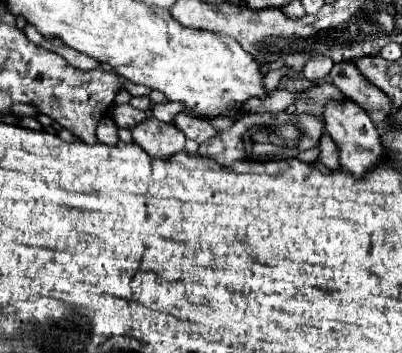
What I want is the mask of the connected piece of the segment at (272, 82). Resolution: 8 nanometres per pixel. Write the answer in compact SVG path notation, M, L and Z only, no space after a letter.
M281 67L281 69L277 69L277 71L269 71L269 73L265 75L265 91L277 89L279 79L281 79L283 75L287 75L287 69L285 69L285 67Z

